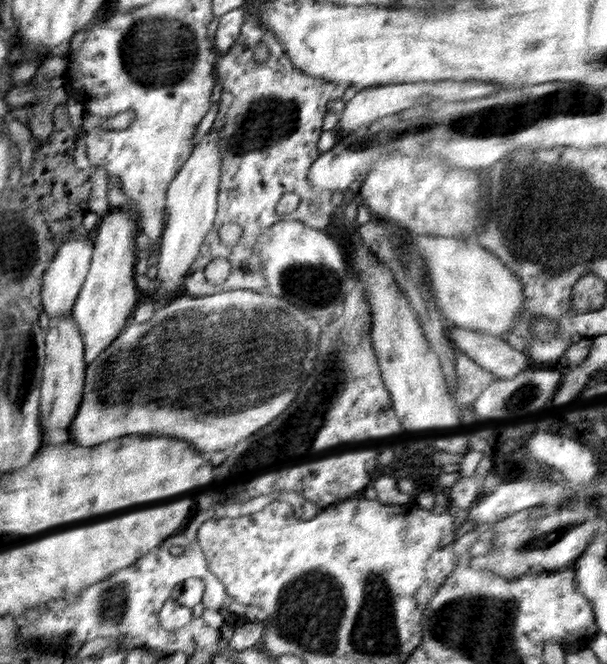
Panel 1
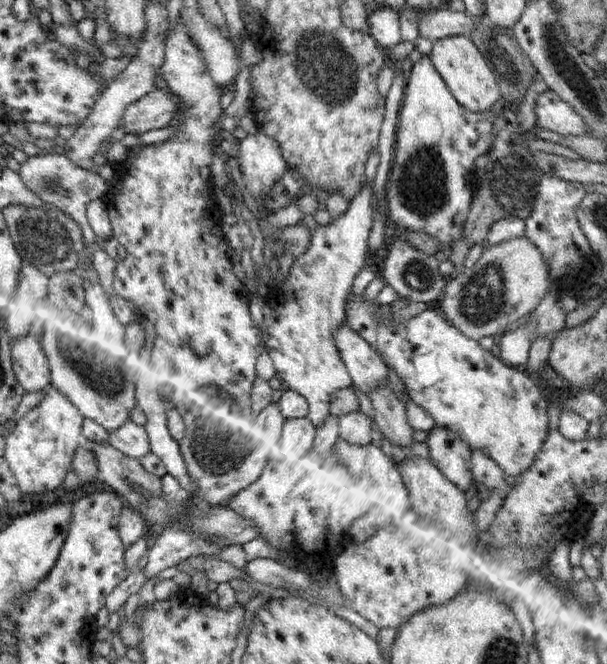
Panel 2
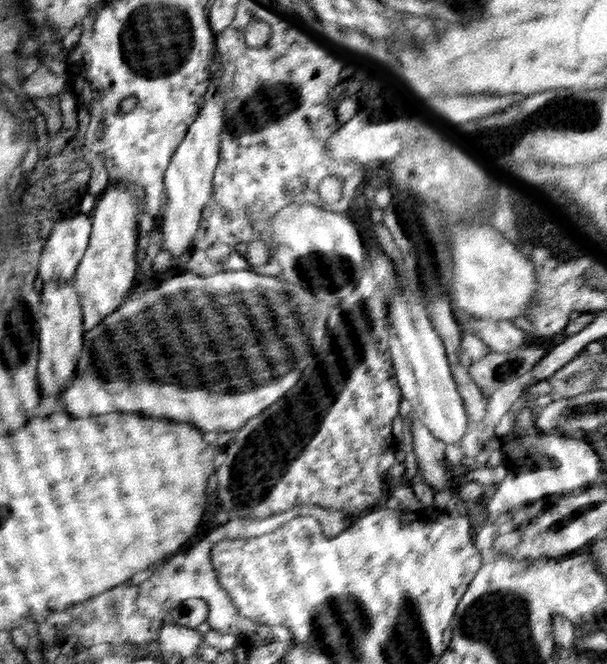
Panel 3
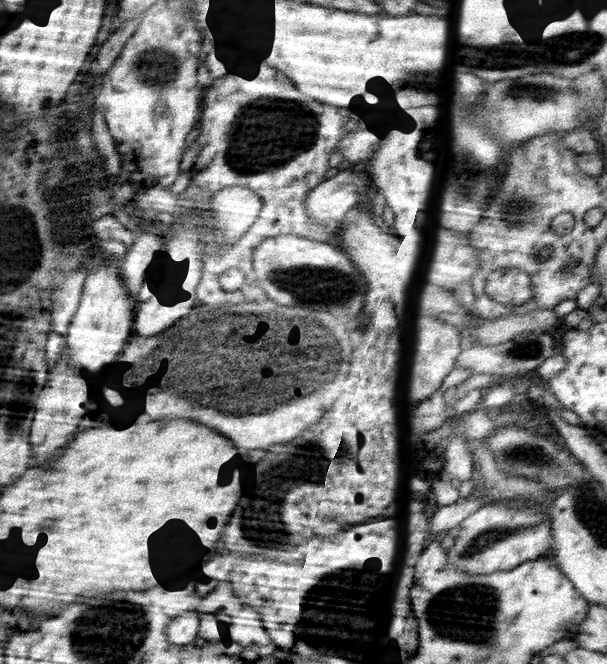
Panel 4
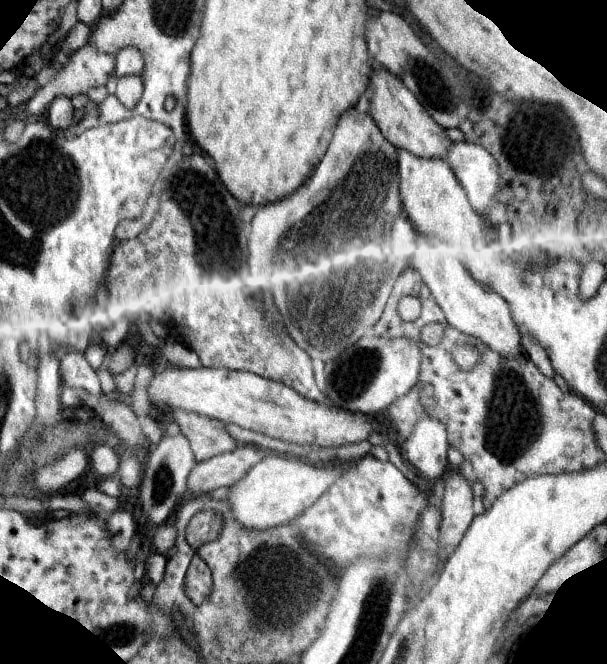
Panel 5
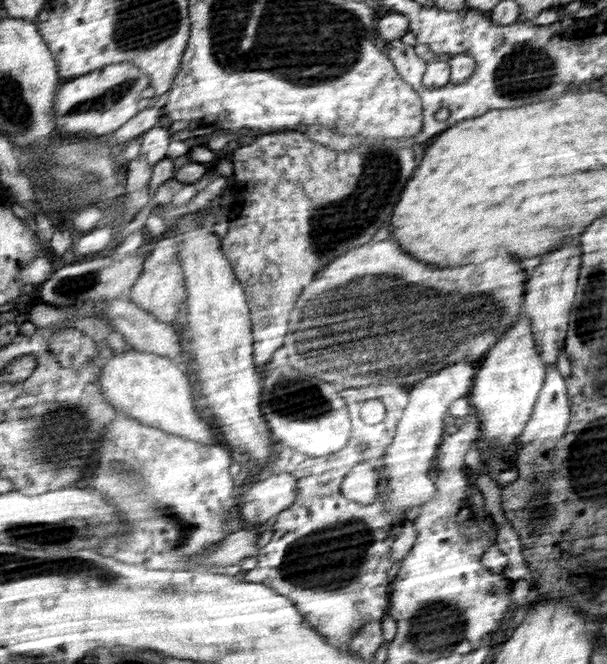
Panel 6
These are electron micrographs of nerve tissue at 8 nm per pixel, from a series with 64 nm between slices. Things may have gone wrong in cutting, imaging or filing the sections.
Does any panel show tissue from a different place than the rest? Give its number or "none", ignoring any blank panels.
2

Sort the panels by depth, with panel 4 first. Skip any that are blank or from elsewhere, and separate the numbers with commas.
4, 6, 5, 1, 3

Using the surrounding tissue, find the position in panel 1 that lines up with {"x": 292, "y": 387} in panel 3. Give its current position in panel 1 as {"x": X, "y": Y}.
{"x": 279, "y": 410}

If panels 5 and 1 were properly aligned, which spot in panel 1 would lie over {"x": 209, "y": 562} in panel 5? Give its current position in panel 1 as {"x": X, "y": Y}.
{"x": 565, "y": 297}

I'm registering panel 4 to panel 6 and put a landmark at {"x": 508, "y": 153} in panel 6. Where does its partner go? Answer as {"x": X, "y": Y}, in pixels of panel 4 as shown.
{"x": 120, "y": 541}

